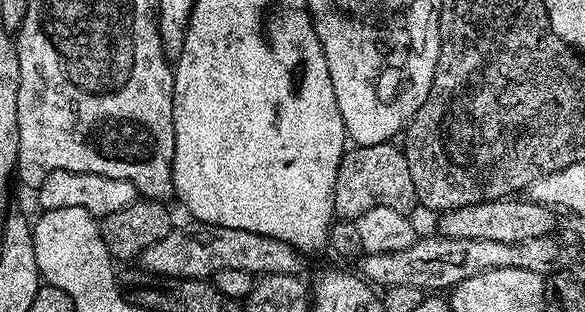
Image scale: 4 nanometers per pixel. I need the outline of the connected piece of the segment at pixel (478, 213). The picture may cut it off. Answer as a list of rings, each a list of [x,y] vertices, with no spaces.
[[[500,199],[482,201],[469,207],[450,209],[438,218],[438,232],[453,239],[497,239],[497,243],[521,243],[525,239],[548,236],[555,225],[555,217],[546,205],[530,199]]]

